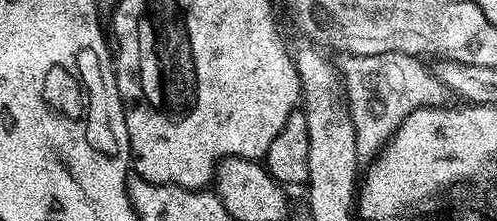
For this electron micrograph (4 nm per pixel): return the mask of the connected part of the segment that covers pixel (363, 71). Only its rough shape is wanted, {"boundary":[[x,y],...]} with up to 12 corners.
{"boundary":[[404,53],[338,62],[360,162],[445,86]]}

